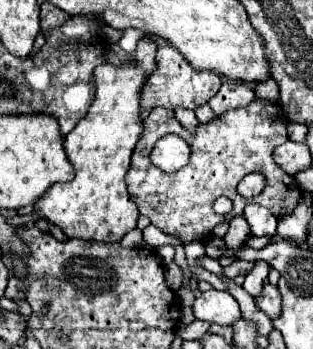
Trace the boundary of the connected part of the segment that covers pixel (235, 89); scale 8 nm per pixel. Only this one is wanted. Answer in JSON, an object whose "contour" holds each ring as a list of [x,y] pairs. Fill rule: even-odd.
{"contour":[[[227,81],[221,85],[219,93],[215,97],[209,99],[209,107],[215,111],[215,115],[221,115],[229,109],[237,109],[237,107],[245,107],[255,99],[255,93],[251,89],[251,85],[247,83],[235,83],[235,81]]]}

